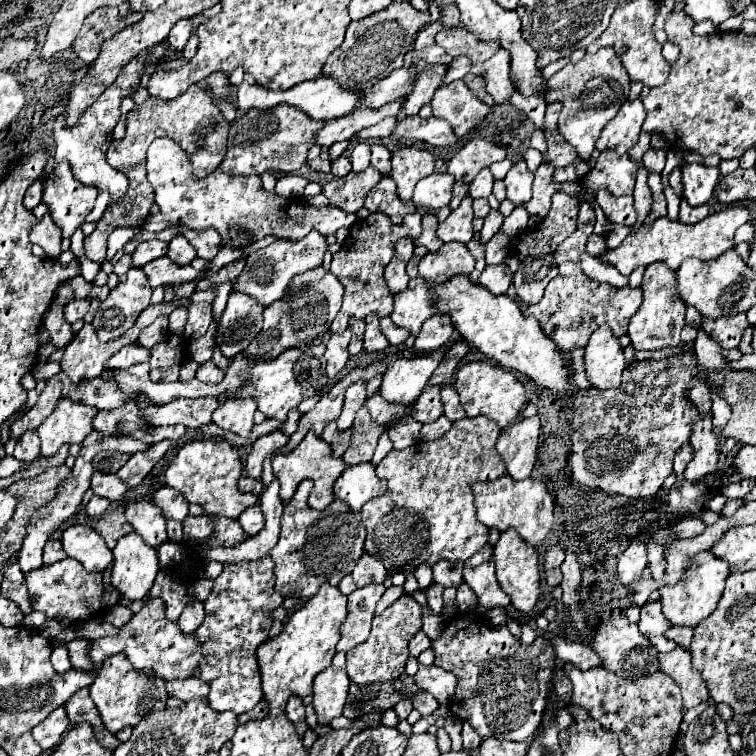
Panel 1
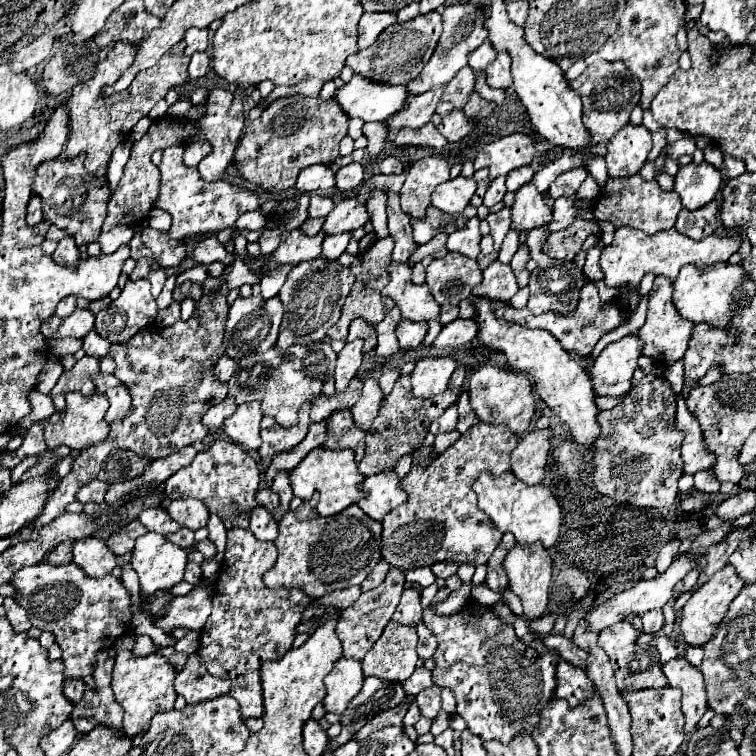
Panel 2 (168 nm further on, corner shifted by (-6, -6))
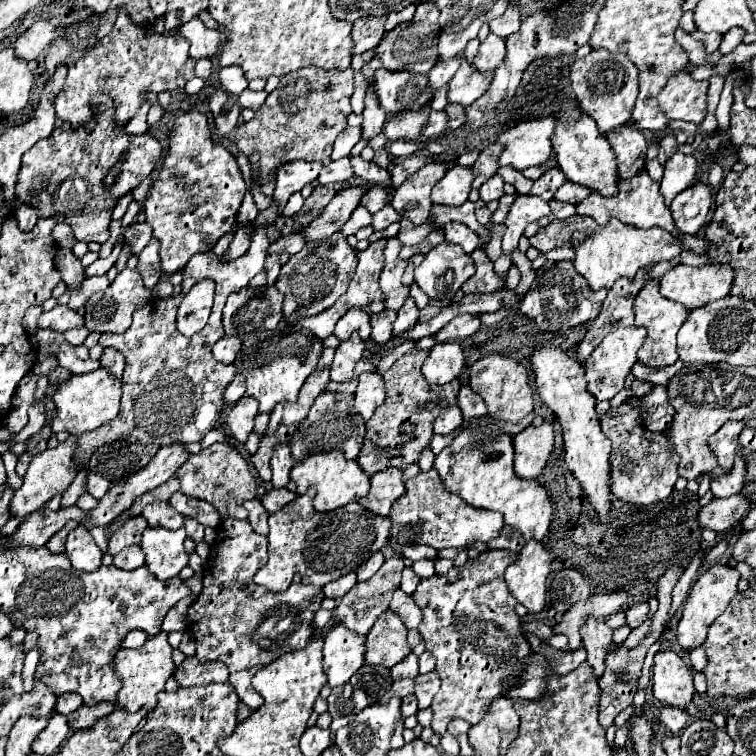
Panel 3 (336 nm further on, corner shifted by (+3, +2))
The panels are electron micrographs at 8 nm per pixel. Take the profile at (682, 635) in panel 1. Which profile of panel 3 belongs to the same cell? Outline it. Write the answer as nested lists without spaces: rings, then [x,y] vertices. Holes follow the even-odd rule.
[[[699,646],[699,648],[689,650],[689,658],[691,658],[691,666],[693,666],[697,672],[701,672],[703,666],[705,666],[705,654],[703,654],[703,648]]]

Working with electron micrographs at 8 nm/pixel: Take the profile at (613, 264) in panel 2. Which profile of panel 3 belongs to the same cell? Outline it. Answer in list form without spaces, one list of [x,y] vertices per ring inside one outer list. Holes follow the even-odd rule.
[[[611,218],[605,226],[597,226],[597,230],[589,236],[585,234],[577,234],[573,238],[573,248],[575,248],[575,268],[581,276],[587,278],[587,282],[591,284],[593,290],[599,288],[611,288],[615,280],[619,278],[635,278],[637,270],[647,268],[653,262],[659,260],[673,260],[675,256],[681,254],[683,246],[681,242],[673,236],[667,234],[659,228],[649,228],[649,230],[641,230],[635,226],[623,226],[621,220]],[[617,228],[627,228],[617,230]]]

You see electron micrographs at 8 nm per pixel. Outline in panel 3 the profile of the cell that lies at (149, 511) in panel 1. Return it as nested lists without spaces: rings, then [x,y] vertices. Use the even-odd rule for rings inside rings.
[[[153,502],[147,504],[141,512],[141,516],[149,522],[149,526],[161,526],[167,530],[177,530],[183,526],[183,516],[175,512],[169,502]]]

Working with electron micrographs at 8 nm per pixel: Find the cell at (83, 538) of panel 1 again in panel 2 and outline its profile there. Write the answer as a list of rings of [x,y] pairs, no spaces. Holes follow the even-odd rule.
[[[80,538],[74,542],[74,564],[90,578],[102,578],[116,568],[116,556],[100,538]]]

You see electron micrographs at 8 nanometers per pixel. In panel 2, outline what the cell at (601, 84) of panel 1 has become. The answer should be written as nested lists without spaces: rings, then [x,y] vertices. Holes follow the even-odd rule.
[[[592,62],[576,80],[570,82],[570,88],[580,94],[584,104],[584,124],[592,134],[592,148],[594,156],[606,154],[606,144],[610,138],[628,124],[632,108],[640,100],[640,80],[624,66],[624,62]]]

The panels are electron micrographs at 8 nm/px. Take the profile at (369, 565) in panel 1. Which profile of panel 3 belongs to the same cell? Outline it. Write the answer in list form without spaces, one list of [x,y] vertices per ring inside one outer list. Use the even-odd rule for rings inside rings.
[[[381,552],[373,554],[365,564],[361,564],[361,566],[357,568],[357,580],[359,580],[359,582],[369,580],[369,578],[381,568],[381,564],[383,564],[383,554],[381,554]]]

